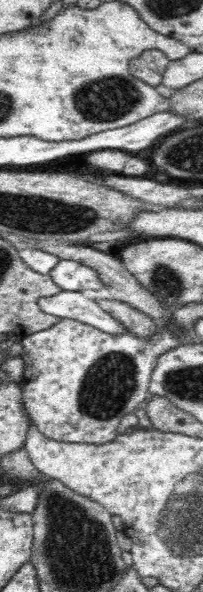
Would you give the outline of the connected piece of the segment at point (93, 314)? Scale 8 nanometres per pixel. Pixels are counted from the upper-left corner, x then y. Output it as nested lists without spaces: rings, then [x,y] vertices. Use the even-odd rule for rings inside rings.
[[[61,291],[59,295],[39,301],[41,310],[57,317],[74,319],[86,323],[111,335],[125,335],[130,329],[115,316],[103,310],[96,301],[92,301],[79,291]]]

